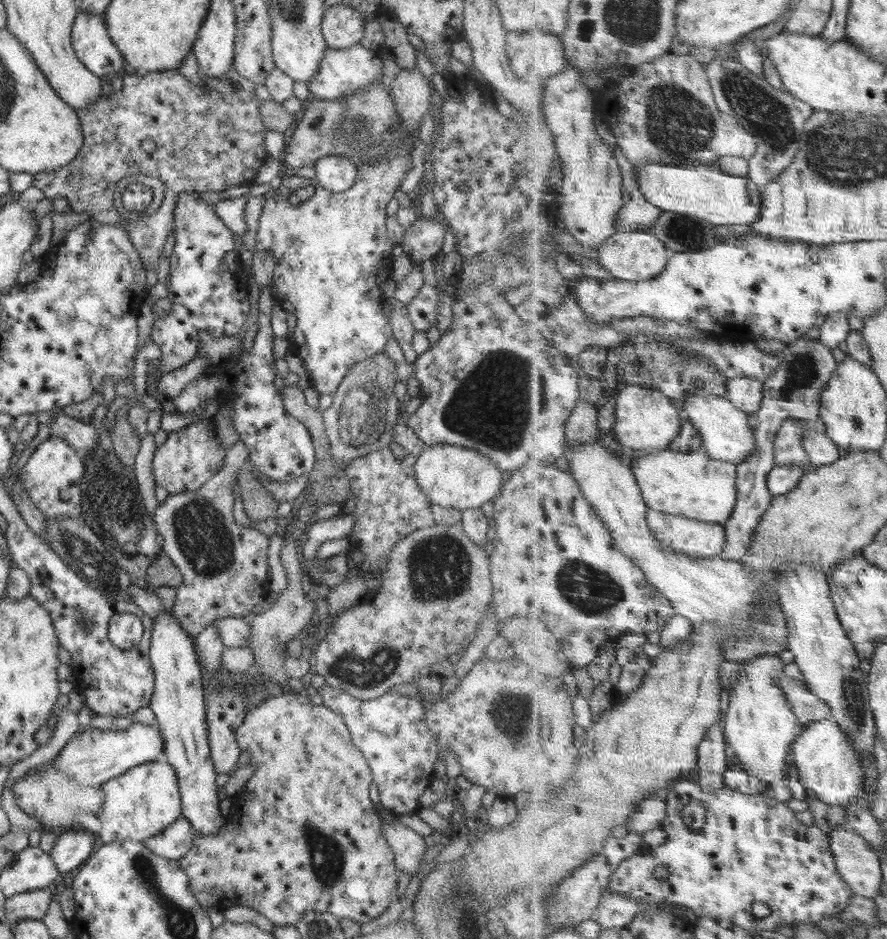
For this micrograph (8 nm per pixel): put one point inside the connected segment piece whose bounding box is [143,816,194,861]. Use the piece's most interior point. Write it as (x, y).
(173, 843)

